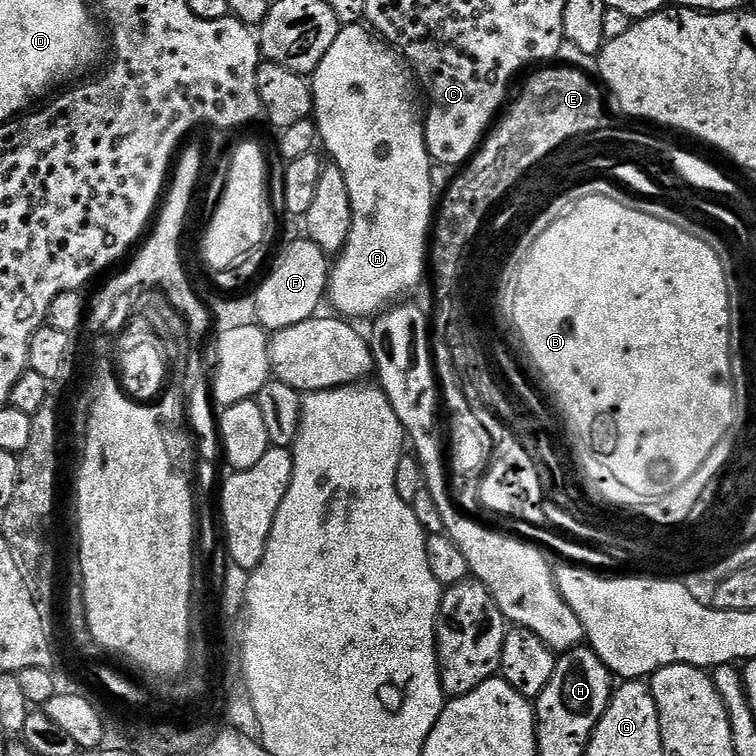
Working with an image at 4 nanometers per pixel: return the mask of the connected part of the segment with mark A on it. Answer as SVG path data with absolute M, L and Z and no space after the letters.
M364 26L341 27L338 38L334 38L334 46L330 46L330 50L326 50L326 58L322 58L322 62L317 66L315 72L311 73L310 83L318 140L322 148L324 144L325 150L332 155L329 156L331 163L339 166L346 178L346 186L350 190L350 210L352 211L350 234L346 238L344 249L335 257L328 274L326 300L329 305L332 303L337 308L335 311L341 317L351 318L353 321L364 320L367 316L375 318L389 306L403 301L407 297L404 296L407 292L414 291L423 280L424 283L426 280L426 257L430 252L430 229L434 224L434 200L432 204L432 168L434 169L434 161L428 155L428 147L424 141L424 121L421 109L416 109L418 88L414 83L414 76L409 65L383 39L377 38Z

